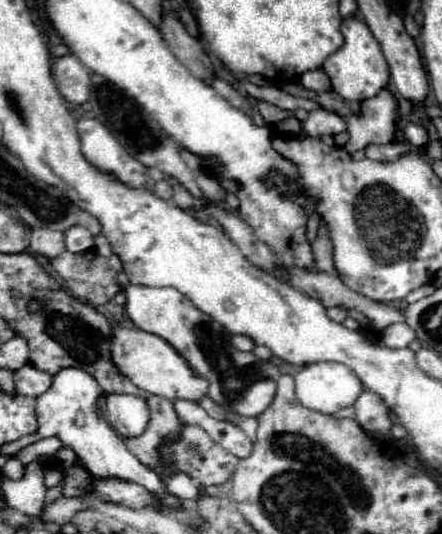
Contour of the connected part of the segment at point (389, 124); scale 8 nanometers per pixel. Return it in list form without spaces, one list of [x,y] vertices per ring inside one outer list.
[[[385,87],[375,97],[361,101],[359,115],[345,117],[347,131],[351,135],[349,143],[343,147],[347,153],[365,149],[367,145],[385,145],[395,141],[397,135],[397,99]]]

